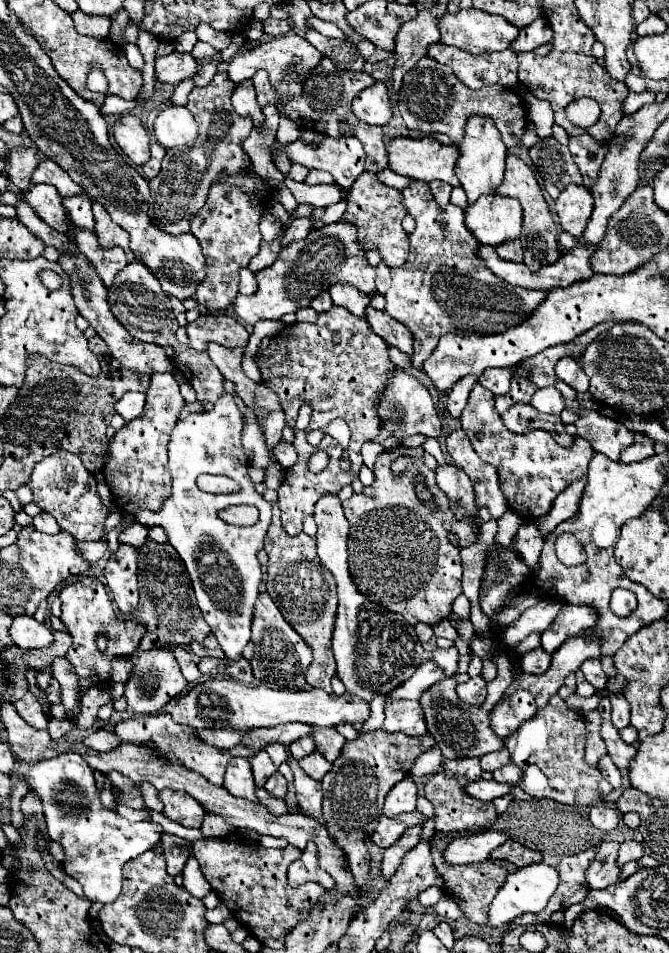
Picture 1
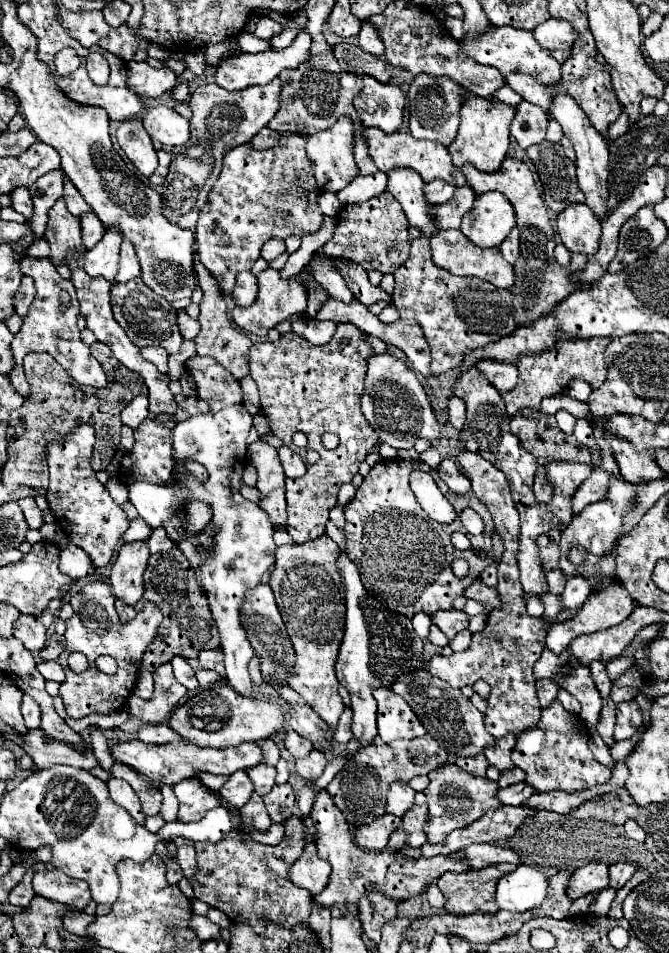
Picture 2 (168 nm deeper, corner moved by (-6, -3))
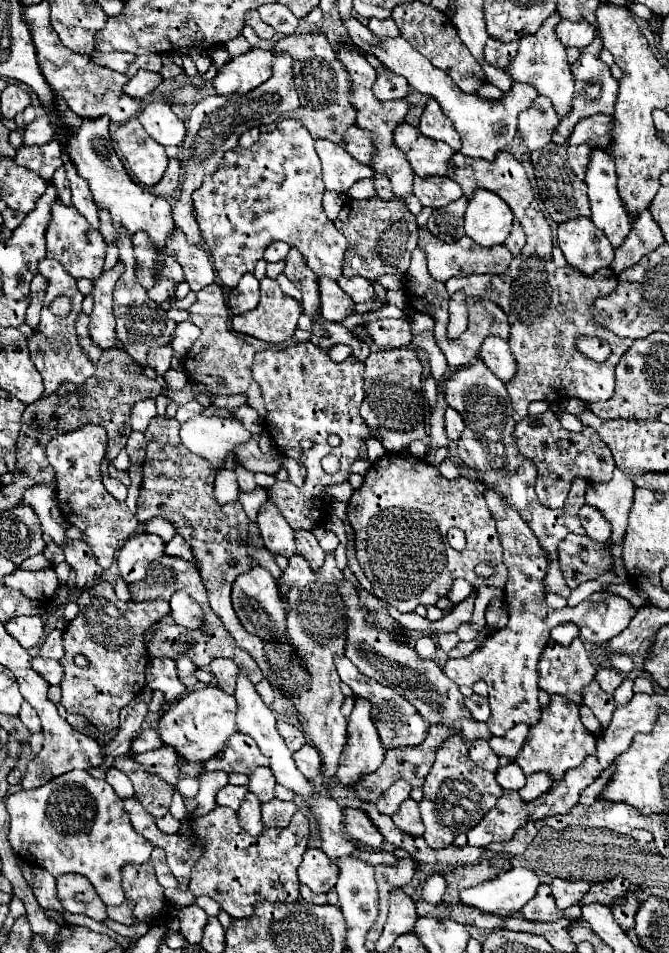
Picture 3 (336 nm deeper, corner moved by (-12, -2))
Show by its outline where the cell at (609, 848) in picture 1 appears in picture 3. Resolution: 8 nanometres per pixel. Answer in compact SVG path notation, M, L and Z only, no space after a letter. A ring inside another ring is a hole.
M553 879L551 887L553 887L553 897L559 909L567 909L577 905L583 895L591 889L593 883L589 881L565 881L565 879Z

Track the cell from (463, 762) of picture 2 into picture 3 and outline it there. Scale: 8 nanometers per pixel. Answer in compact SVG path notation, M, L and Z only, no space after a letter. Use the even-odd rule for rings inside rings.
M473 741L469 747L469 757L475 761L477 767L485 769L485 771L497 771L497 761L499 757L489 749L487 741Z

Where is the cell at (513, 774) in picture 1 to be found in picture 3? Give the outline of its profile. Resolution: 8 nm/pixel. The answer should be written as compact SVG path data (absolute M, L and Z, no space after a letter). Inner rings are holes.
M509 763L507 767L501 767L497 773L497 783L507 791L519 791L525 785L525 775L521 773L517 763Z

